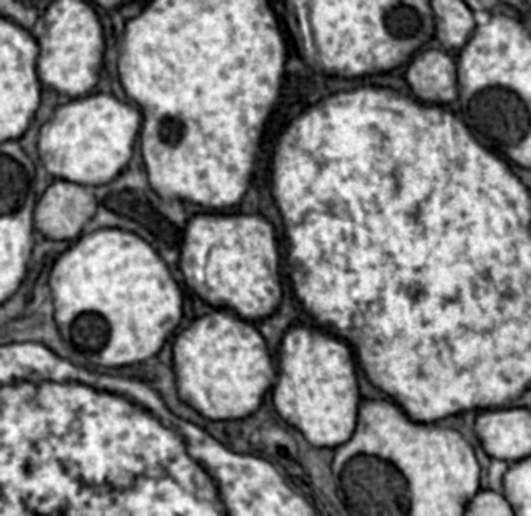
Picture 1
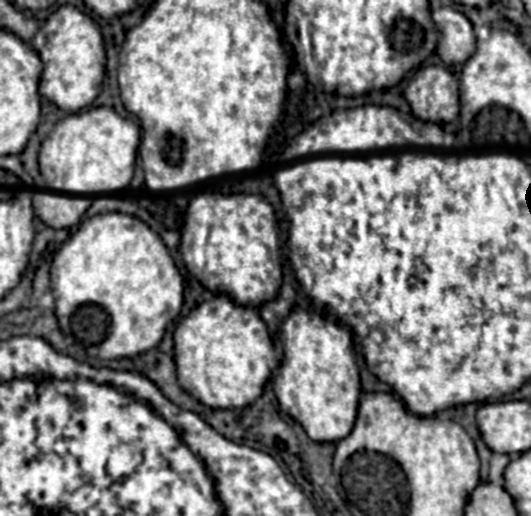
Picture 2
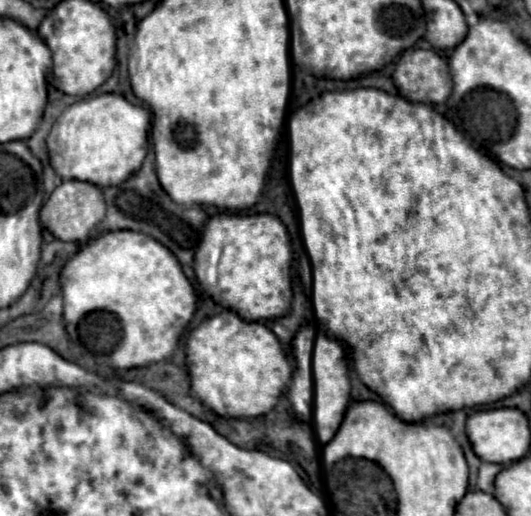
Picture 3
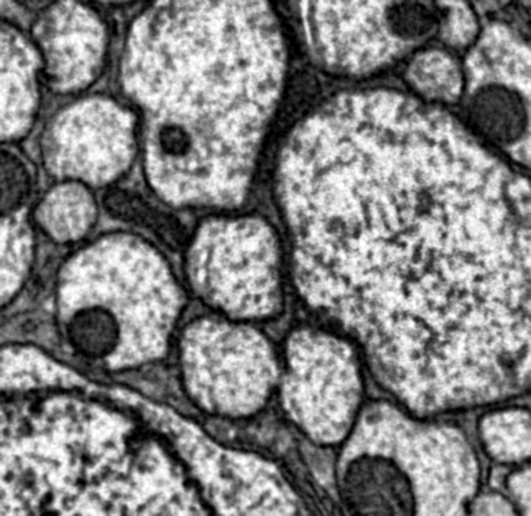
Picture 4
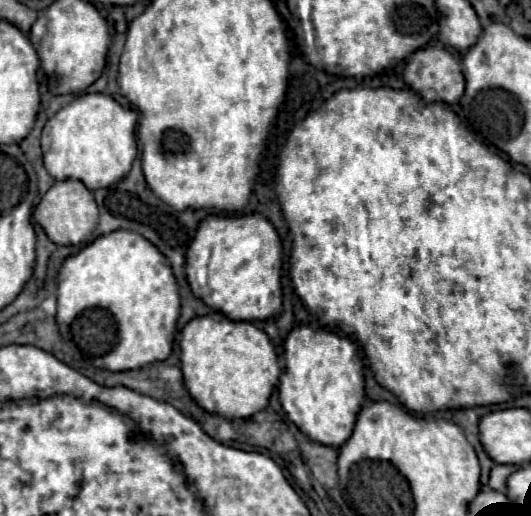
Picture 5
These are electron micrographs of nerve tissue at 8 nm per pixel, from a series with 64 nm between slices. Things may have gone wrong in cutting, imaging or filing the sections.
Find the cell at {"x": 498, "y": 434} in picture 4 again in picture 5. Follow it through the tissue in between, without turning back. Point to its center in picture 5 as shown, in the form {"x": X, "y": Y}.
{"x": 511, "y": 436}

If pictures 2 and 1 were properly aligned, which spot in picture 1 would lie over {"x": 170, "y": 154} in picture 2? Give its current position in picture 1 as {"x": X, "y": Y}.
{"x": 170, "y": 136}

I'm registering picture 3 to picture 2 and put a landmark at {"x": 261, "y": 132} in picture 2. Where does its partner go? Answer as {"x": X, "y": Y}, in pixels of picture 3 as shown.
{"x": 275, "y": 114}

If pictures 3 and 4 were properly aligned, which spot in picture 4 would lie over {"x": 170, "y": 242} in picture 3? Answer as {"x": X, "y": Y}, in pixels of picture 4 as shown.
{"x": 159, "y": 242}

